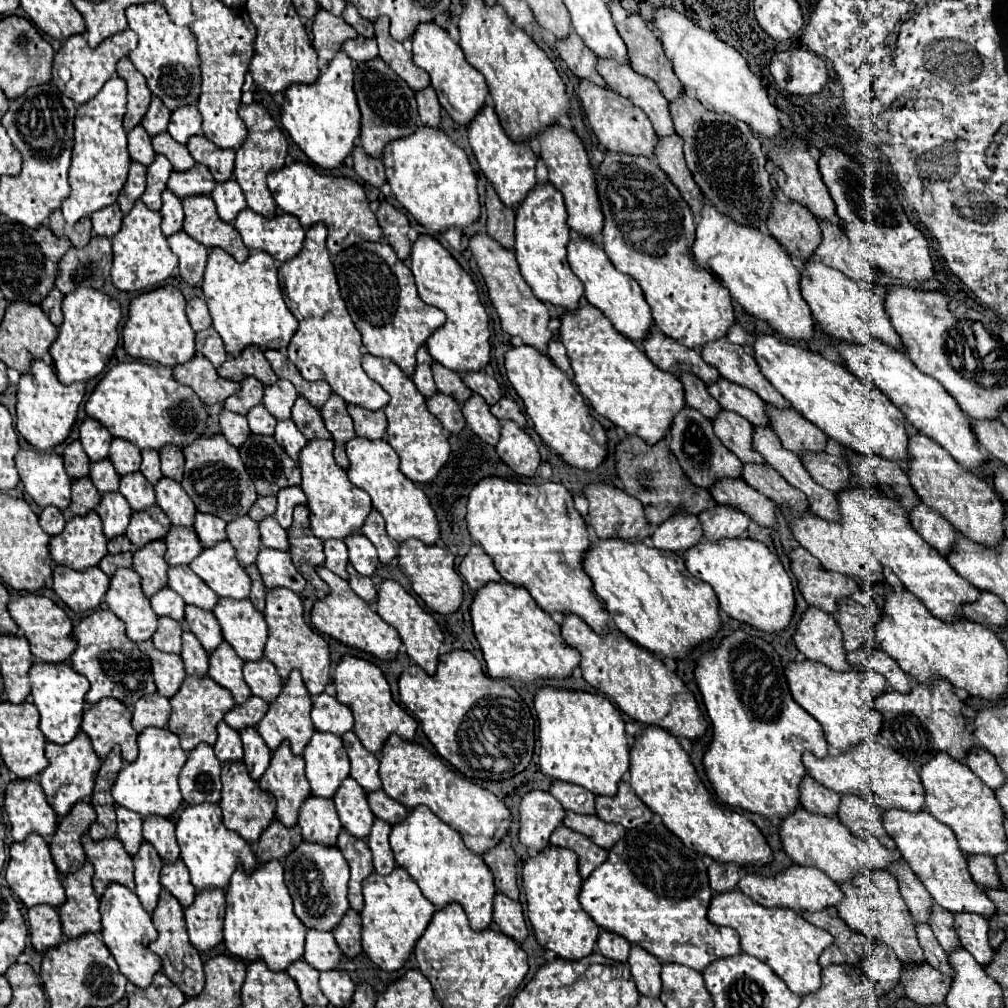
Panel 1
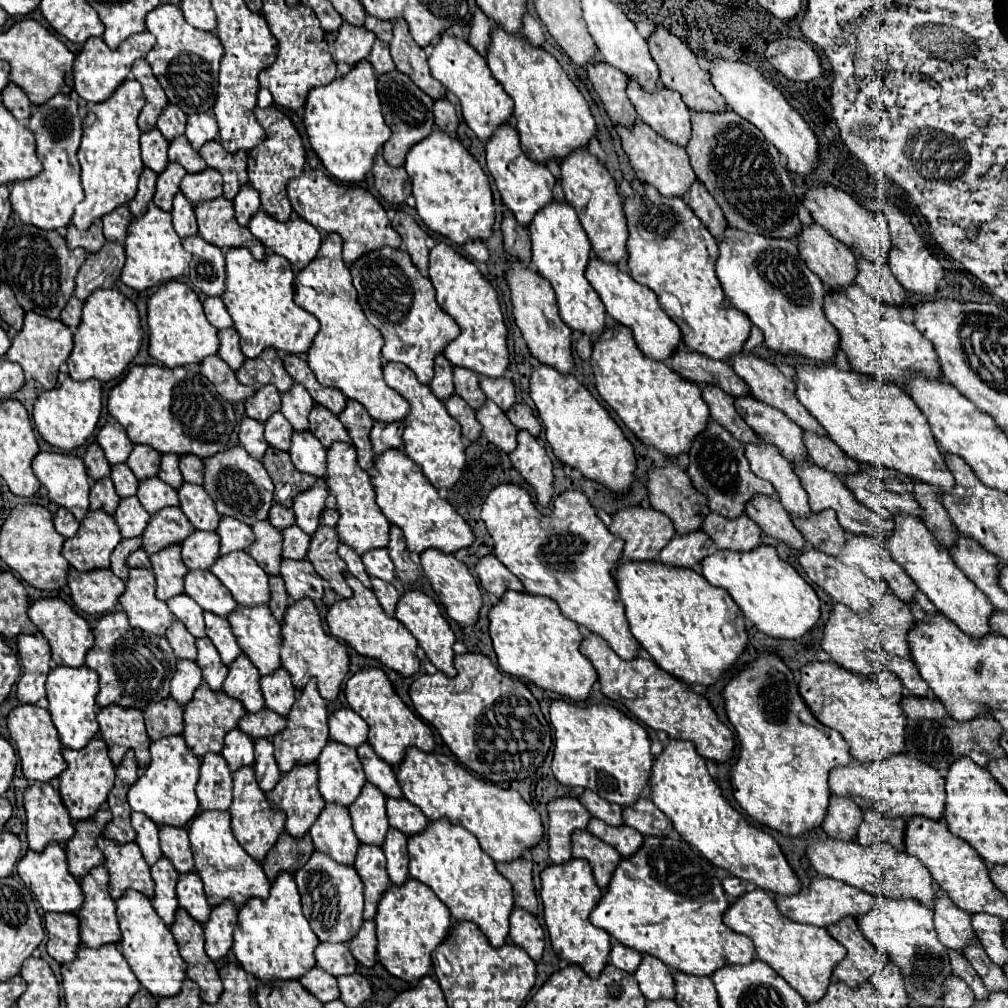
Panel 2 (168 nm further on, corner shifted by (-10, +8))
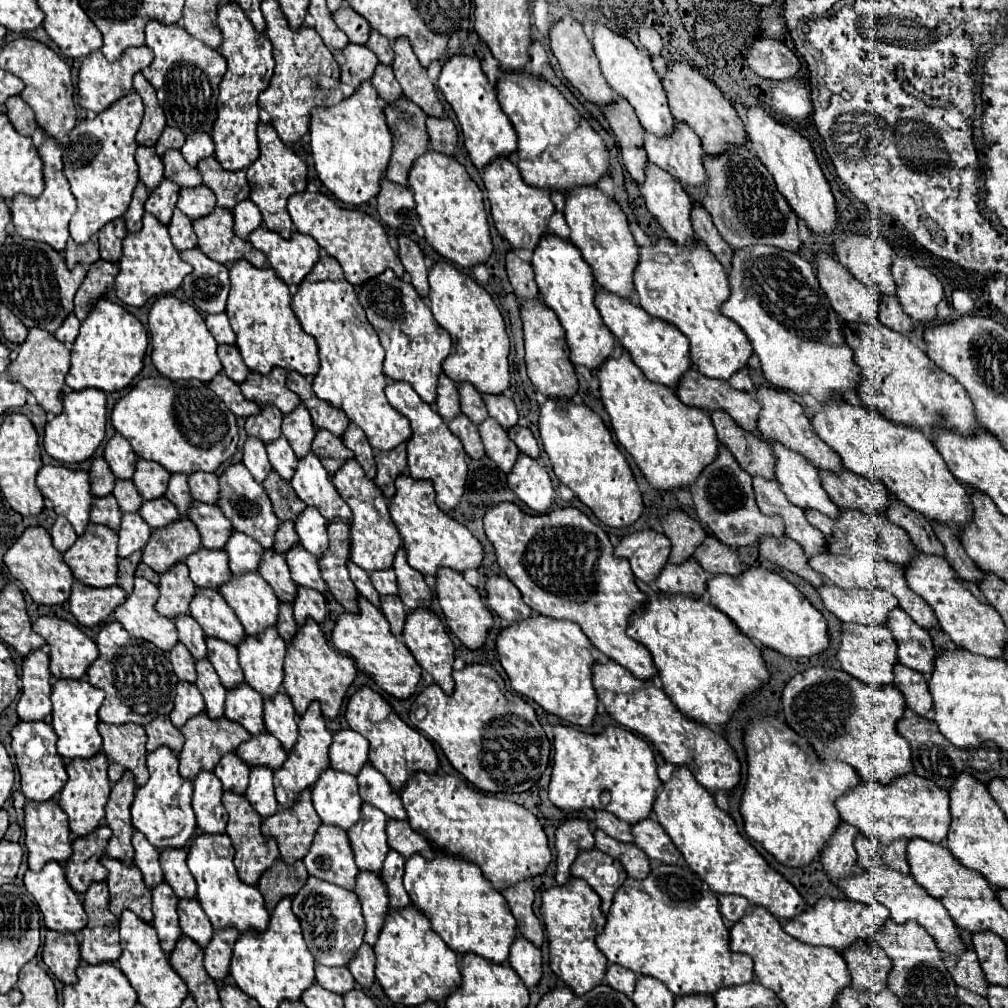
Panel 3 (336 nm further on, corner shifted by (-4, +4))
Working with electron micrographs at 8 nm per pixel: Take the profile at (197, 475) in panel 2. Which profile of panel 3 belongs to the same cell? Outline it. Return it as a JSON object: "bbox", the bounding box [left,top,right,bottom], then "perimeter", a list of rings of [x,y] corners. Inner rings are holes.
{"bbox":[189,472,219,504],"perimeter":[[[203,472],[191,474],[189,486],[191,486],[191,494],[197,502],[217,504],[217,500],[219,500],[219,478],[217,478],[217,474],[203,474]]]}

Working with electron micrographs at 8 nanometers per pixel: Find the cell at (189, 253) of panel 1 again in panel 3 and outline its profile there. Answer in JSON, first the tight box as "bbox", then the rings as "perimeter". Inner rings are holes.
{"bbox":[181,248,231,314],"perimeter":[[[199,248],[183,250],[181,258],[193,266],[193,272],[183,280],[183,292],[191,304],[205,314],[225,312],[231,288],[227,266],[213,262]]]}

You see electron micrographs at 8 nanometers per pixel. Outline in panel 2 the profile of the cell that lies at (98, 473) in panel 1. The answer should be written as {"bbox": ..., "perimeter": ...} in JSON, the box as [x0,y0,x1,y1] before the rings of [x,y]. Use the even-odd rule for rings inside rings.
{"bbox":[109,464,137,498],"perimeter":[[[121,464],[121,466],[111,466],[111,474],[109,478],[113,480],[115,484],[115,490],[121,498],[125,496],[133,496],[137,492],[137,478],[135,474],[131,472],[131,468],[127,464]]]}

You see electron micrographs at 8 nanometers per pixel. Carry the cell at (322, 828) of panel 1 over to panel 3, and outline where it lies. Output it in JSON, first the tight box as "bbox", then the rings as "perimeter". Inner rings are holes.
{"bbox":[303,824,359,890],"perimeter":[[[323,824],[317,830],[313,846],[303,862],[307,866],[309,876],[337,884],[345,890],[355,888],[359,868],[355,864],[353,850],[345,830]]]}

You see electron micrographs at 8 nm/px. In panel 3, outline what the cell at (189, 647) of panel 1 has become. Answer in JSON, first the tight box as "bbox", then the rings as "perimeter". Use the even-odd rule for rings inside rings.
{"bbox":[195,658,227,718],"perimeter":[[[207,658],[197,660],[195,666],[197,666],[195,686],[199,688],[199,692],[205,698],[205,710],[211,718],[221,718],[227,690],[223,690],[223,684],[219,682],[219,676],[215,674],[215,668],[211,666],[211,662]]]}

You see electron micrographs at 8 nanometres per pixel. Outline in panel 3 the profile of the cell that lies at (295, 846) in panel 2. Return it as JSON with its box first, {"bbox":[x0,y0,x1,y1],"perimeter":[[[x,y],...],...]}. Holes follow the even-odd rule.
{"bbox":[257,862,309,910],"perimeter":[[[295,862],[293,866],[277,864],[277,866],[269,868],[261,876],[259,886],[257,886],[265,898],[267,910],[273,910],[279,900],[283,900],[287,896],[295,896],[299,892],[299,886],[303,886],[303,882],[307,882],[307,878],[309,878],[309,874],[307,874],[303,862]]]}

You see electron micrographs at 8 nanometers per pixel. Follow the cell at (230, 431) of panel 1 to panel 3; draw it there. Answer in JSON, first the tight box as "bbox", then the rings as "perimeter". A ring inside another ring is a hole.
{"bbox":[243,438,271,484],"perimeter":[[[247,438],[245,448],[243,448],[243,464],[247,466],[247,470],[253,474],[253,478],[263,484],[263,480],[267,478],[267,474],[271,472],[271,464],[267,460],[267,452],[265,452],[265,444],[259,442],[259,438]]]}

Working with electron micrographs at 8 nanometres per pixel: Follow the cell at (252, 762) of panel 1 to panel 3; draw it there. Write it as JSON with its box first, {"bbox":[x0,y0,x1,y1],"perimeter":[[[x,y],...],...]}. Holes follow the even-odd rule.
{"bbox":[245,766,279,818],"perimeter":[[[265,766],[251,768],[251,782],[245,796],[261,818],[269,818],[271,814],[275,814],[279,810],[279,804],[273,790],[273,772]]]}

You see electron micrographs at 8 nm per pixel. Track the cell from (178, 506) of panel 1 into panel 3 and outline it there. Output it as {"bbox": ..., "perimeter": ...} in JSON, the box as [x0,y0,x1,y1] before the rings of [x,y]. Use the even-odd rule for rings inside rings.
{"bbox":[189,502,233,550],"perimeter":[[[193,502],[193,506],[189,508],[189,516],[197,526],[203,546],[207,550],[225,548],[227,538],[233,534],[233,526],[231,526],[231,520],[225,518],[225,514],[219,510],[219,506]]]}

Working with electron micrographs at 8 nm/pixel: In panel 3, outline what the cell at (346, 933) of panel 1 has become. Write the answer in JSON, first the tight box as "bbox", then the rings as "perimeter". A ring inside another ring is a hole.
{"bbox":[349,944,375,988],"perimeter":[[[361,944],[361,948],[357,950],[355,958],[349,964],[349,970],[353,974],[353,978],[357,980],[357,984],[361,988],[371,988],[373,980],[375,980],[375,952],[369,944]]]}

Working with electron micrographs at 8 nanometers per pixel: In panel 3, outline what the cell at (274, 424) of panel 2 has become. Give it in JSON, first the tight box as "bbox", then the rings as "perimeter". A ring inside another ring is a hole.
{"bbox":[267,438,297,482],"perimeter":[[[279,438],[271,444],[267,444],[267,454],[269,454],[269,462],[273,466],[273,470],[287,482],[291,482],[293,474],[295,474],[295,466],[297,466],[297,458],[291,450],[291,446],[287,444],[287,438]]]}

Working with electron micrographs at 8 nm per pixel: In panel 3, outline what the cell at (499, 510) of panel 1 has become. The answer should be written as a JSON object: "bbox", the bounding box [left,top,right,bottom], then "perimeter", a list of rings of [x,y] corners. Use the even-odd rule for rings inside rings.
{"bbox":[483,502,657,680],"perimeter":[[[503,502],[487,510],[483,522],[485,522],[485,534],[495,548],[501,570],[521,590],[525,604],[533,612],[555,618],[555,620],[577,622],[597,650],[601,650],[607,658],[627,668],[639,680],[651,680],[653,676],[657,676],[657,668],[653,664],[649,650],[627,636],[627,626],[631,616],[637,610],[645,608],[647,598],[637,588],[631,566],[623,558],[615,556],[613,544],[609,542],[609,536],[603,528],[593,524],[581,510],[571,506],[559,508],[549,514],[541,514],[541,516],[529,516],[521,512],[519,506],[509,502]]]}

